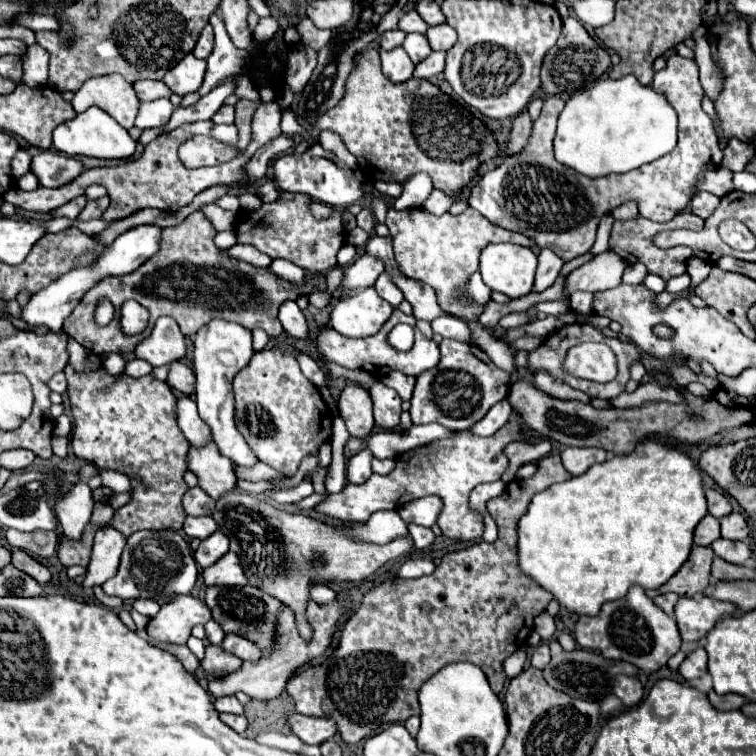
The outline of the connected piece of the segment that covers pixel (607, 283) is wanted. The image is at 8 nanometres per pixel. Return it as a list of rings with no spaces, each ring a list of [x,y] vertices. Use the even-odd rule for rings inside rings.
[[[604,251],[592,257],[588,263],[578,267],[566,277],[564,287],[572,291],[606,291],[622,281],[622,273],[628,263],[612,251]]]

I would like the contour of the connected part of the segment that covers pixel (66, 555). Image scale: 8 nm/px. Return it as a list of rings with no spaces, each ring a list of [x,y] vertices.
[[[88,523],[82,537],[78,541],[74,539],[68,539],[66,535],[60,535],[60,543],[58,543],[58,559],[64,567],[70,567],[70,565],[82,565],[86,567],[88,561],[90,561],[90,553],[92,553],[92,541],[94,541],[94,535],[96,531],[100,529],[102,525],[92,525]]]

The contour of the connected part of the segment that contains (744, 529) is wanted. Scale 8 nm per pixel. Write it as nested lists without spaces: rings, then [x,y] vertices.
[[[730,513],[726,517],[720,519],[722,523],[722,537],[724,539],[736,539],[736,541],[744,541],[750,533],[748,525],[746,525],[746,519],[740,515],[740,513]]]

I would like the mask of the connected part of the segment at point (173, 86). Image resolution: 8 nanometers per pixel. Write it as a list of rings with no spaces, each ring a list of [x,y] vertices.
[[[188,53],[176,67],[172,67],[162,81],[170,87],[172,93],[184,97],[188,93],[198,91],[202,79],[206,73],[206,61],[196,59],[192,53]]]

